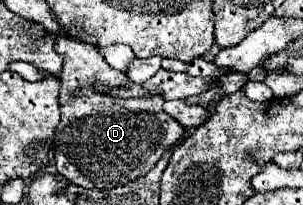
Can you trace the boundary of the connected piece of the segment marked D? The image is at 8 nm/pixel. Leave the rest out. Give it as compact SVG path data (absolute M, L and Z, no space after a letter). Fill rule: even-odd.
M58 35L56 49L64 57L64 69L58 75L62 83L62 121L54 133L58 175L84 189L112 189L146 175L160 161L164 151L176 145L186 133L178 125L178 121L162 113L164 99L116 99L96 93L92 89L92 83L102 79L106 79L104 83L116 83L116 79L126 79L126 75L104 67L106 61L102 61L102 55L94 45L70 39L66 35ZM114 105L122 109L110 109Z

